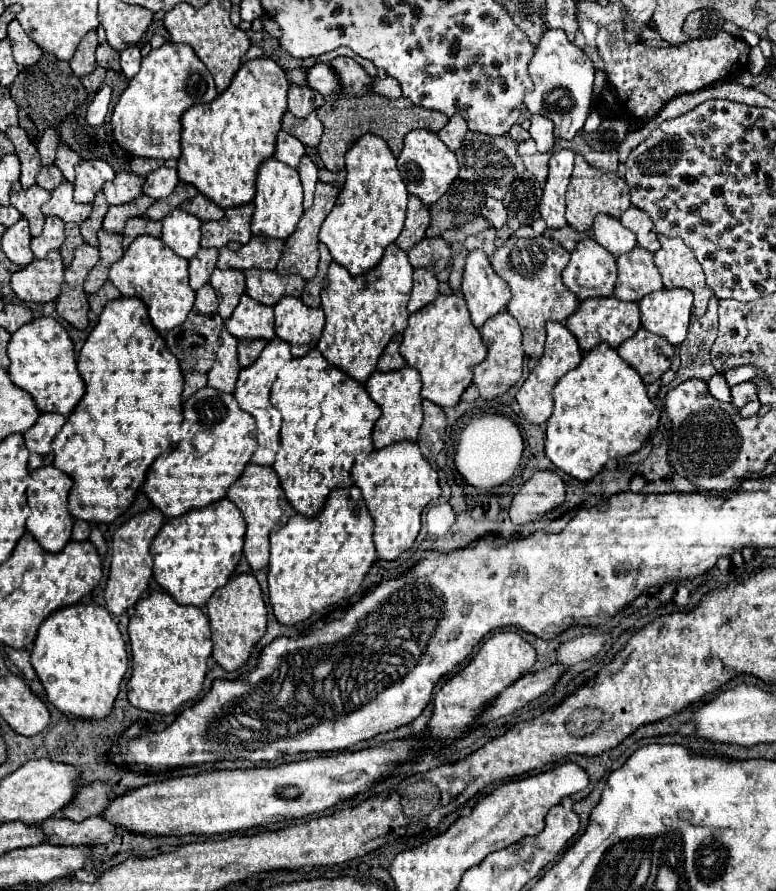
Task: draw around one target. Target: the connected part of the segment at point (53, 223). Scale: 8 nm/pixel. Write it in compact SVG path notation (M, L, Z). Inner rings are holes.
M46 217L42 235L34 237L30 247L36 255L36 259L42 259L42 257L46 257L48 251L60 249L62 243L64 243L64 221L58 217Z

